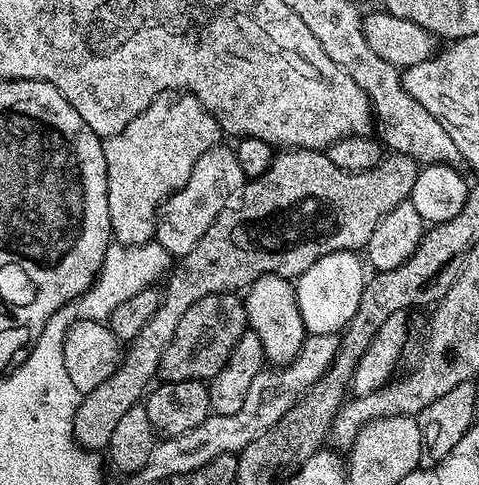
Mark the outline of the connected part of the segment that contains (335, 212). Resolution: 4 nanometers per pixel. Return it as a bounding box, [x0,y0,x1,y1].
[74,148,419,451]

